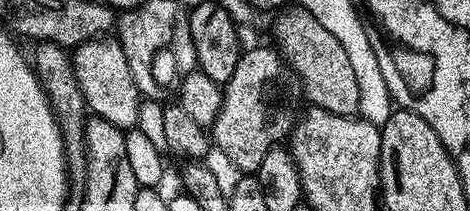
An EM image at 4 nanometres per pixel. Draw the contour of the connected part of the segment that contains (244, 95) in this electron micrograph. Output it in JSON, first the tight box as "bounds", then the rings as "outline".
{"bounds":[210,45,294,175],"outline":[[[260,45],[257,49],[245,48],[238,59],[238,67],[234,67],[234,75],[228,84],[223,86],[224,103],[215,124],[210,130],[211,140],[240,168],[244,175],[255,174],[262,163],[262,155],[273,148],[280,137],[276,129],[291,130],[294,117],[291,117],[276,102],[276,84],[280,76],[286,72],[285,62],[275,48],[267,49]]]}

